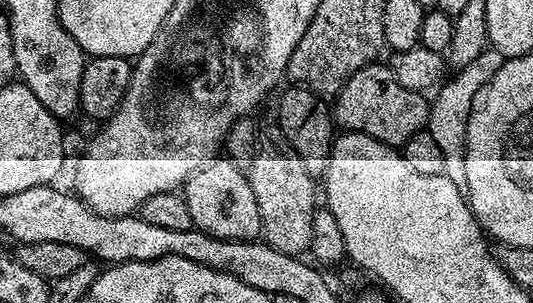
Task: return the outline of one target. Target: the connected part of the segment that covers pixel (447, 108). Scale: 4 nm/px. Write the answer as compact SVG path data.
M486 49L481 55L474 57L474 61L470 61L470 65L459 68L456 73L457 76L452 80L449 78L435 92L435 94L437 93L436 100L434 98L431 100L428 109L426 130L434 137L434 141L438 141L438 146L442 149L442 157L446 157L446 169L443 175L450 181L454 181L454 185L458 185L458 189L463 192L467 192L468 189L466 185L466 161L464 160L464 138L468 132L468 118L472 112L474 97L478 97L478 89L487 85L490 77L494 77L494 73L498 73L498 69L502 69L504 61L505 57L502 53Z

